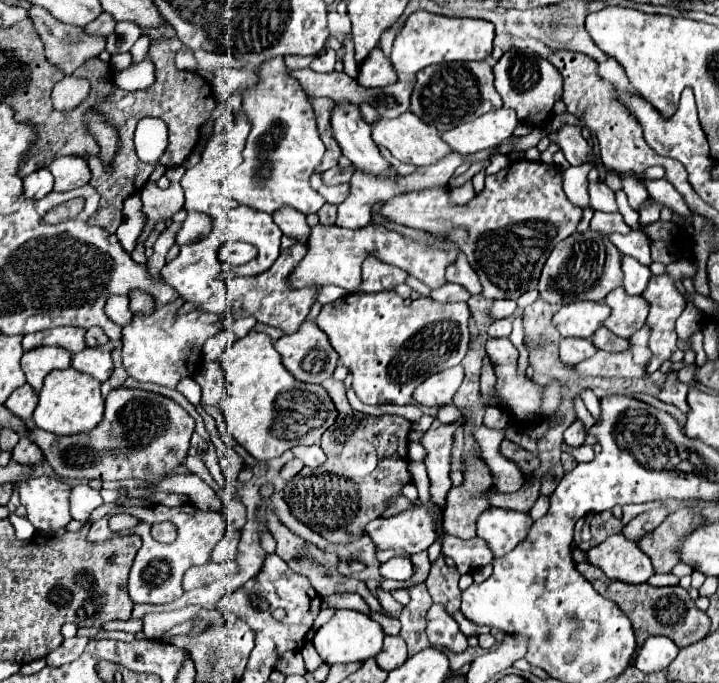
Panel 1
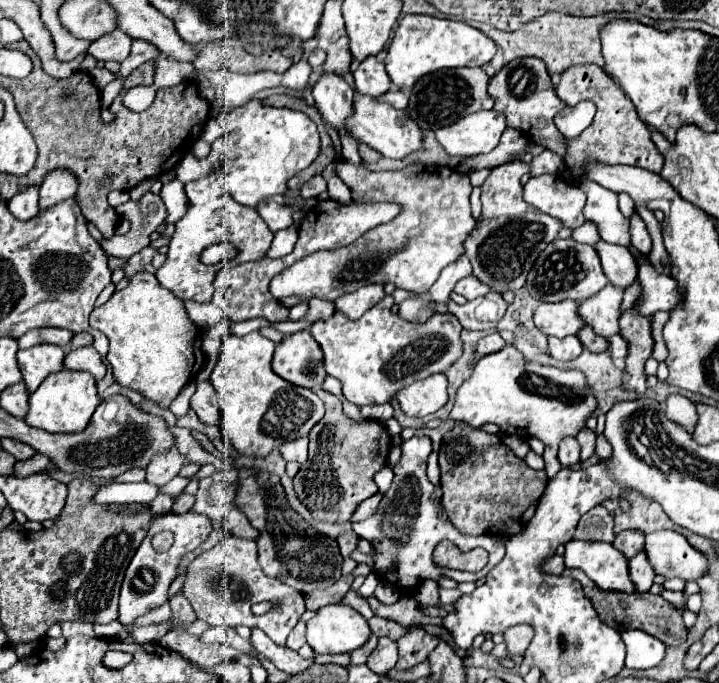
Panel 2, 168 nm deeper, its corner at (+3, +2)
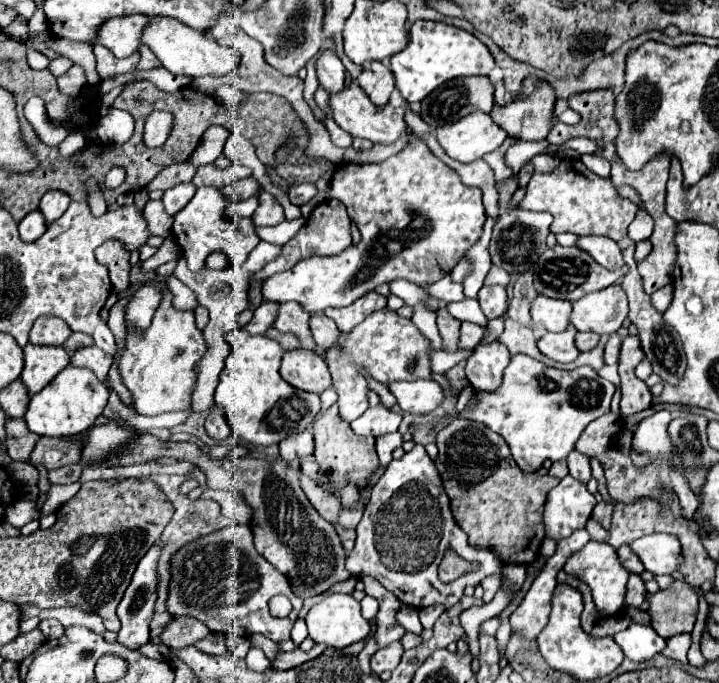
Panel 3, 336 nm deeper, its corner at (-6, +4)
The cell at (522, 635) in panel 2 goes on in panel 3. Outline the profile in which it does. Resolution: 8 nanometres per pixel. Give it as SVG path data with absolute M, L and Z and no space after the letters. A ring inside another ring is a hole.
M578 530L578 534L572 534L572 538L566 538L564 542L558 542L556 554L554 554L552 558L548 558L546 568L544 568L544 570L540 572L540 576L532 582L532 586L530 586L530 590L526 592L524 600L520 602L520 606L512 612L512 616L510 616L510 626L512 626L512 630L514 630L516 634L520 634L524 640L536 640L538 634L544 630L544 626L546 626L546 622L548 622L548 614L550 614L550 598L552 598L552 590L554 590L554 586L556 586L556 574L558 574L558 570L566 564L566 560L568 560L574 552L578 552L580 548L584 548L584 544L586 544L588 540L590 540L588 532L586 532L586 530Z

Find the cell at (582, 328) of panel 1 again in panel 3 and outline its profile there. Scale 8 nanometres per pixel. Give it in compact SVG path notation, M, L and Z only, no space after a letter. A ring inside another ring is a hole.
M538 296L532 302L530 314L532 314L534 324L544 326L548 332L562 332L562 330L566 330L570 326L572 302Z

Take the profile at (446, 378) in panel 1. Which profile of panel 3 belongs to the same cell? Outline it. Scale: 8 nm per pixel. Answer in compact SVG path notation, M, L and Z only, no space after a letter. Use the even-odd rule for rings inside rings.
M436 380L394 382L390 384L390 392L406 414L430 414L446 400L444 388Z

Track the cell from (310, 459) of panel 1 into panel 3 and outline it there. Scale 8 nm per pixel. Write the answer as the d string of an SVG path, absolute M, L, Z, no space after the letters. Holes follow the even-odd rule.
M308 430L284 438L284 442L280 442L280 456L288 462L310 456L312 452L314 452L314 440L312 440L312 432Z

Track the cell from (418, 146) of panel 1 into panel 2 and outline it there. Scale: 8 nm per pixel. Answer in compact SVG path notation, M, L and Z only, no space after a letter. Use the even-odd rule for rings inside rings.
M359 94L355 96L353 102L353 114L347 118L347 132L355 140L375 148L381 156L387 158L403 158L415 152L417 148L421 148L421 140L423 140L421 128L409 118L405 110L397 110L387 102L375 100L371 96L359 96Z

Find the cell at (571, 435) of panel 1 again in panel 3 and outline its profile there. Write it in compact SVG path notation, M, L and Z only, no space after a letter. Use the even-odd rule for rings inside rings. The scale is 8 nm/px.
M572 450L572 454L568 454L568 468L574 478L580 478L582 482L590 480L590 462L578 450Z

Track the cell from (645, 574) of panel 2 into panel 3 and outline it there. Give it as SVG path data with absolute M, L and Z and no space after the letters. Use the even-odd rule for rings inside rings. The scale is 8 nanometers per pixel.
M630 574L626 606L644 606L646 596L648 596L648 590L646 590L646 582L642 580L642 576L640 574Z

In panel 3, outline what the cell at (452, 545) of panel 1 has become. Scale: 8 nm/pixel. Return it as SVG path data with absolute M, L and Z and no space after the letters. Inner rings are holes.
M416 444L400 460L390 462L372 488L370 504L364 510L356 534L356 546L346 558L346 570L356 578L362 574L374 576L386 590L396 594L400 602L412 608L426 608L432 604L450 608L460 600L468 584L480 584L482 578L498 574L504 568L496 550L472 546L466 532L456 524L442 478L422 444ZM448 546L452 546L464 560L478 560L480 570L468 572L450 584L440 582L436 570Z

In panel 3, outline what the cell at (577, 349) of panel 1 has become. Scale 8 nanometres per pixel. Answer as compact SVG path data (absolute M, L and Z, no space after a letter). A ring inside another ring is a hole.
M568 326L568 330L564 330L560 334L552 334L552 332L544 334L538 340L538 348L542 354L546 354L548 358L552 358L556 362L572 362L580 354L574 338L576 338L576 328Z

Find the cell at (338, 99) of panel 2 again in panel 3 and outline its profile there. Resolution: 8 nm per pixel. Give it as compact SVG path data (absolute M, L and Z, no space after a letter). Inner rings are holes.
M328 50L324 52L318 62L316 62L316 74L320 80L320 86L328 92L328 94L338 94L344 88L348 88L350 82L350 74L344 68L344 64L340 62L340 58Z

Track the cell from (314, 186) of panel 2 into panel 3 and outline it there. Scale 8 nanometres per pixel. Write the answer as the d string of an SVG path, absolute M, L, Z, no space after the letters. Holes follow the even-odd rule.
M298 184L298 186L292 186L292 188L290 188L288 198L290 198L292 204L302 206L302 204L310 202L316 194L318 194L318 188L316 188L314 184Z

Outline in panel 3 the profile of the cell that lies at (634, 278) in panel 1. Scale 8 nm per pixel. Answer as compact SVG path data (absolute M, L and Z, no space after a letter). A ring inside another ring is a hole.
M582 236L578 240L578 244L588 250L588 254L592 254L592 258L596 258L598 264L606 266L608 270L618 270L624 266L624 258L622 258L622 248L612 240L612 238L604 238L604 236Z

